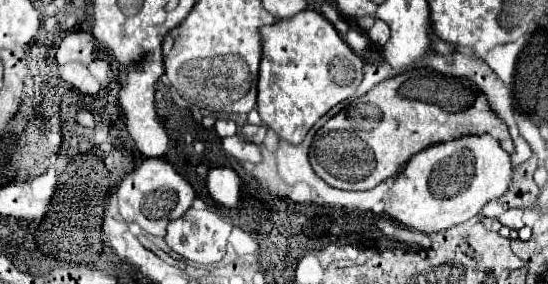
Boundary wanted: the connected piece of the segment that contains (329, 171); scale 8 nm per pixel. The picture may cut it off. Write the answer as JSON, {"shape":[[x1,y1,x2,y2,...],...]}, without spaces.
{"shape":[[413,69,381,81,369,93,331,117,317,131,309,159,315,173,331,187,365,191,393,177,413,155,429,145,483,133,501,139,501,147,511,153,513,141,505,121,493,113,483,91,469,77,461,77,459,81,451,75]]}

